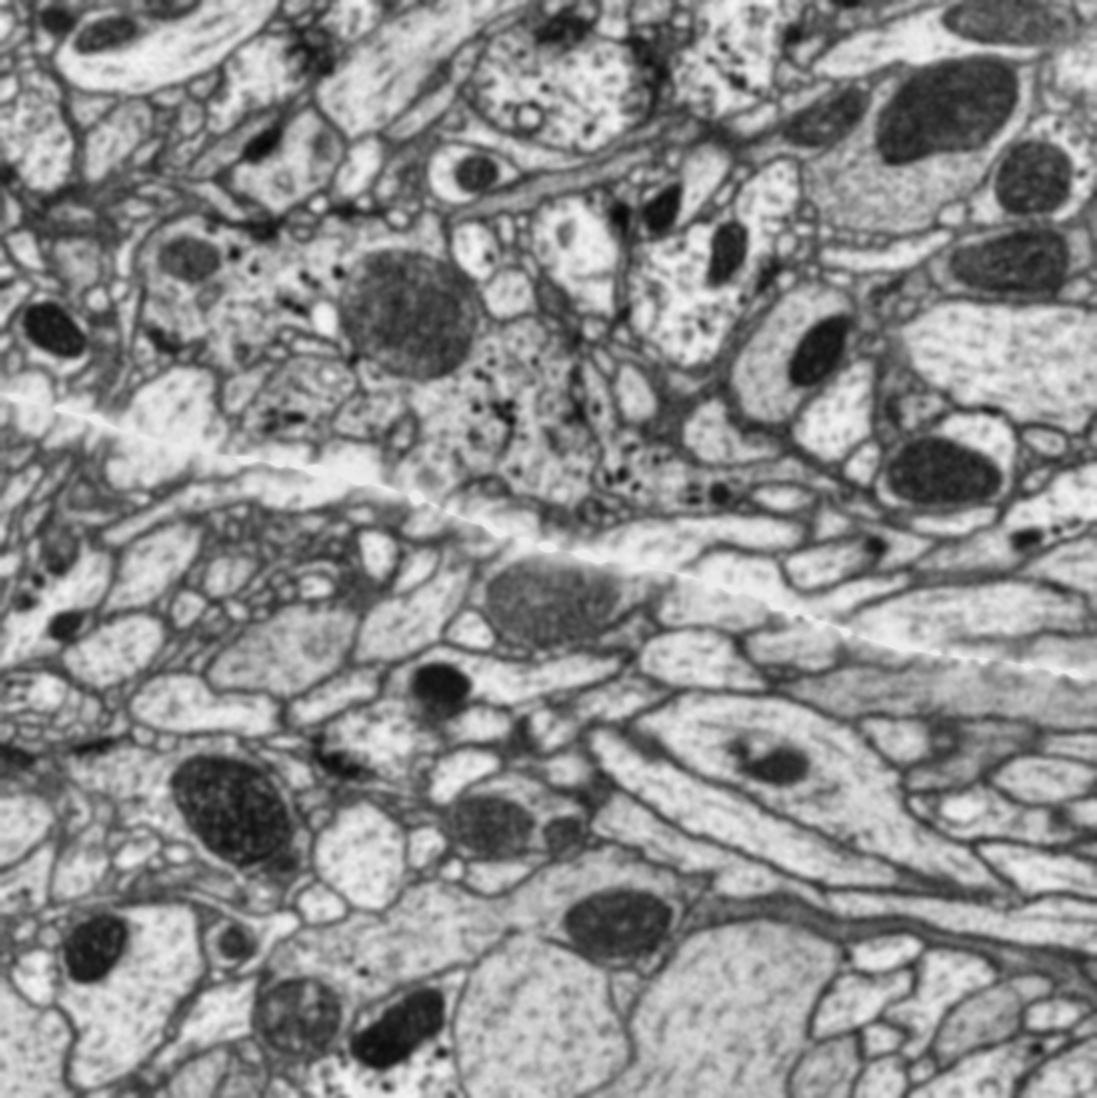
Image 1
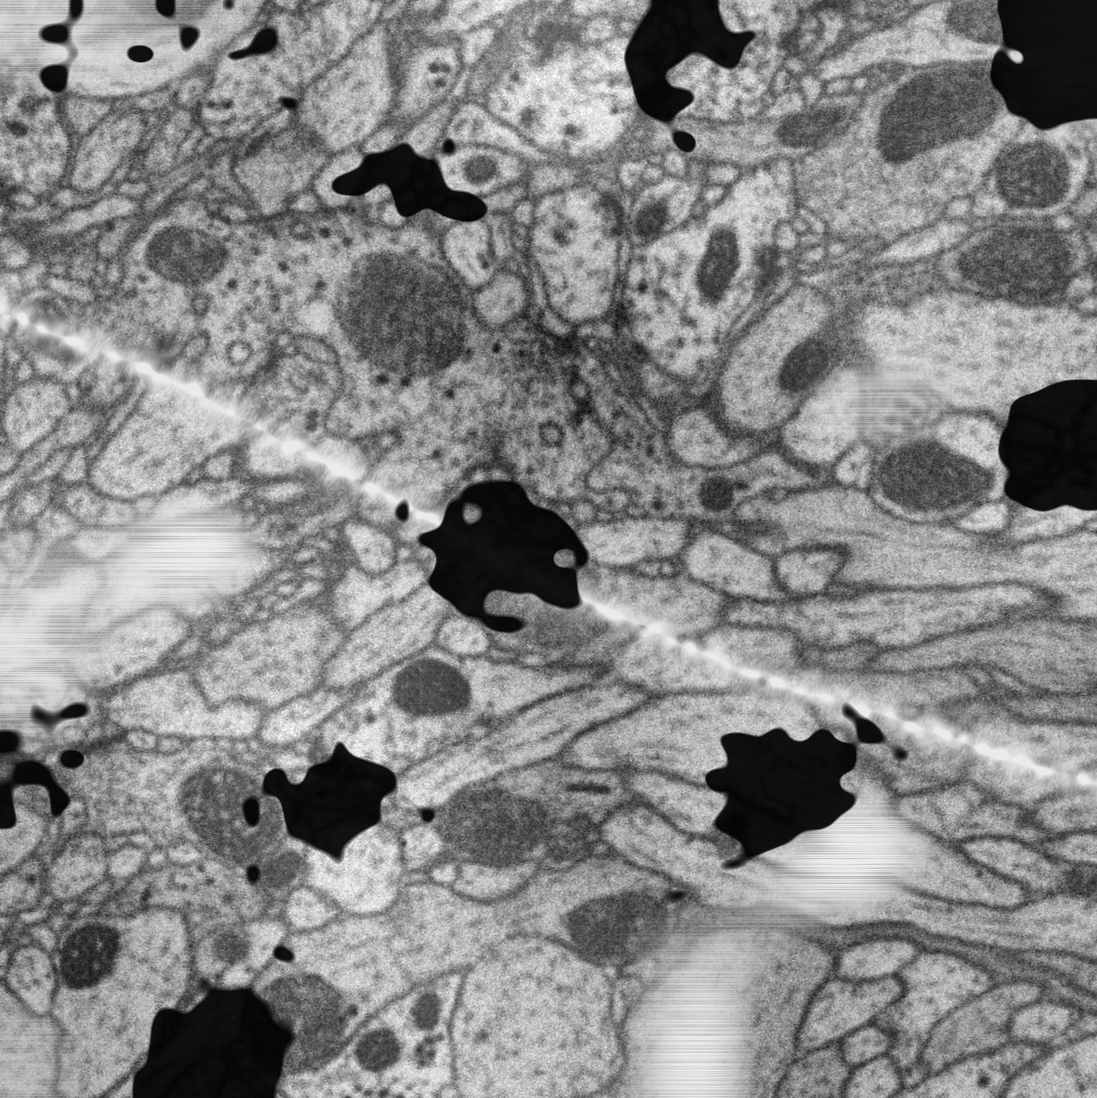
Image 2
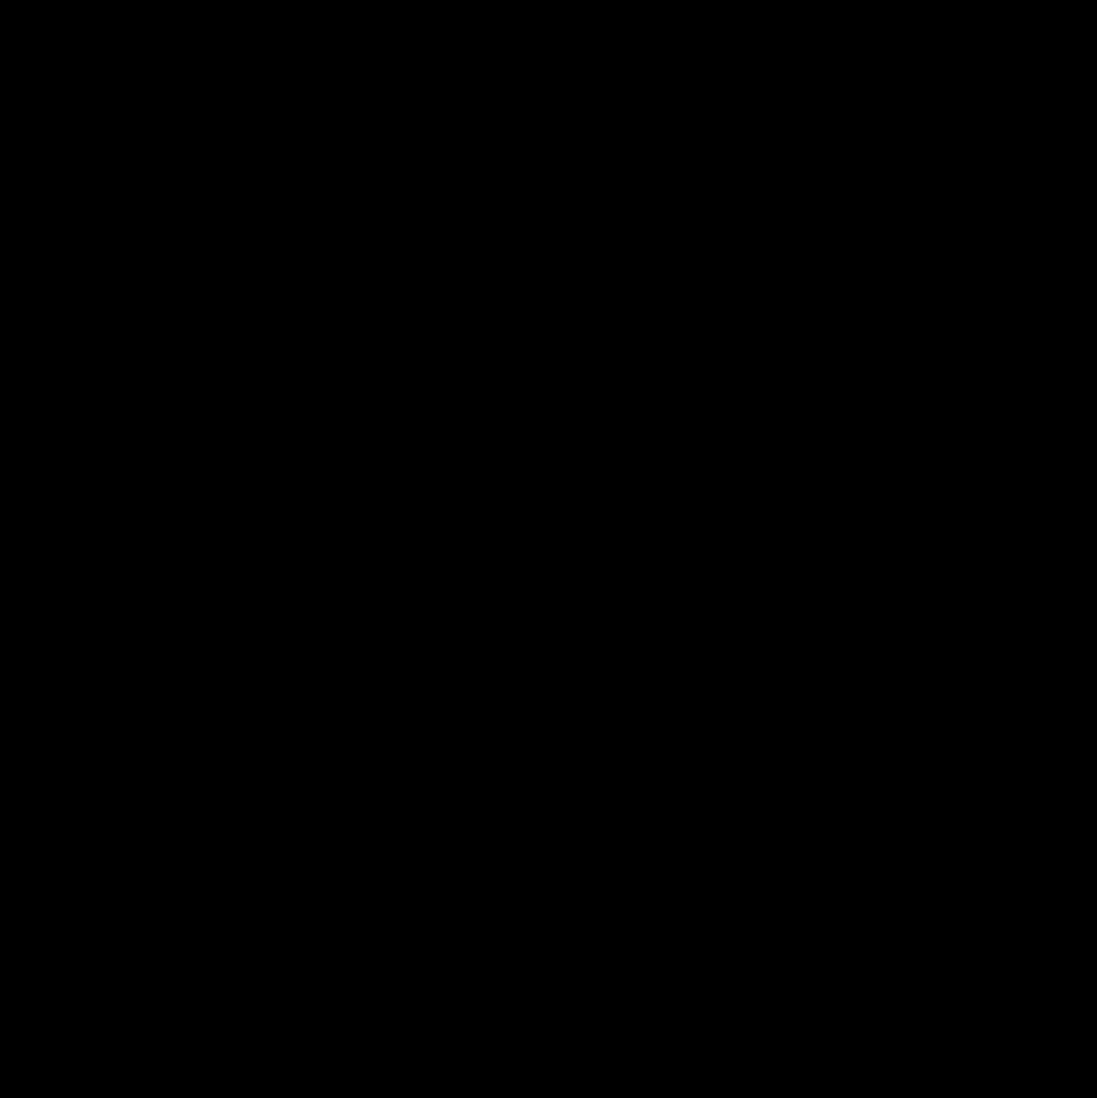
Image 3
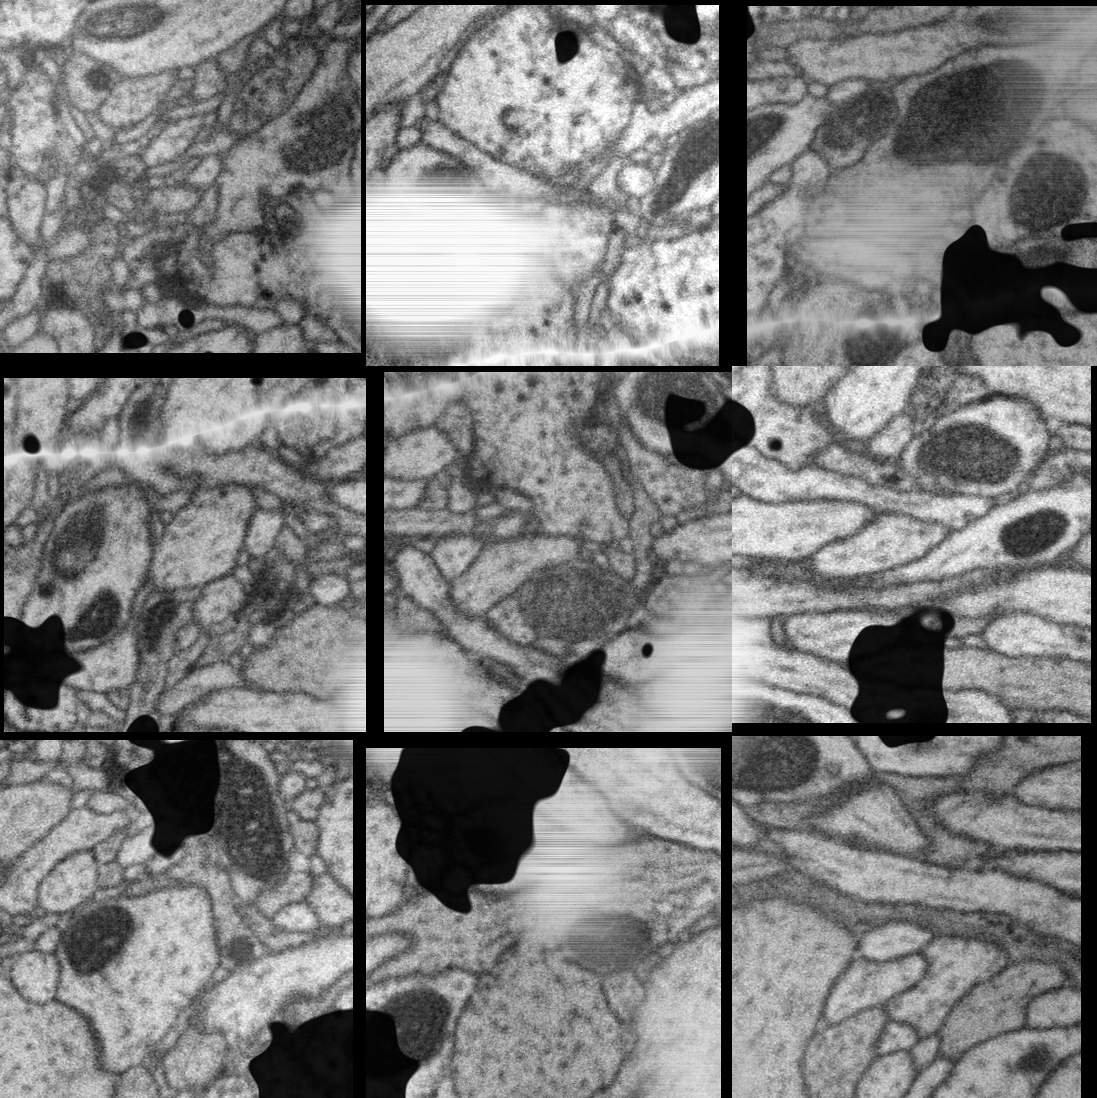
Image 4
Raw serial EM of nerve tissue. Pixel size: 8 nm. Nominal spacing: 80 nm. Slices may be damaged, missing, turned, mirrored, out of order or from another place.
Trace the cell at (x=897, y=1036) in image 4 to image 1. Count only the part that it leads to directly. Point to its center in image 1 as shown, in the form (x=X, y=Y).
(x=879, y=1040)

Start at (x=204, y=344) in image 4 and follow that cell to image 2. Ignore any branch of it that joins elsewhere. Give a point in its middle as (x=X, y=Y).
(x=176, y=427)

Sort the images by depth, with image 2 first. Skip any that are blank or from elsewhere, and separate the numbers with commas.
2, 1, 4

